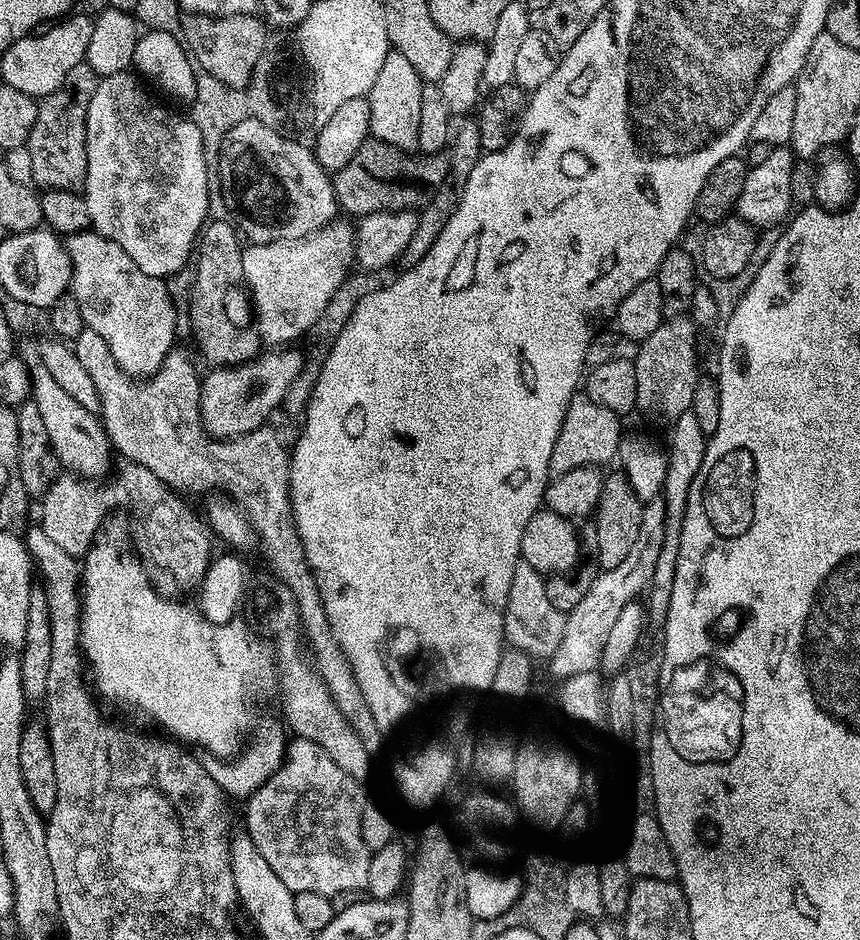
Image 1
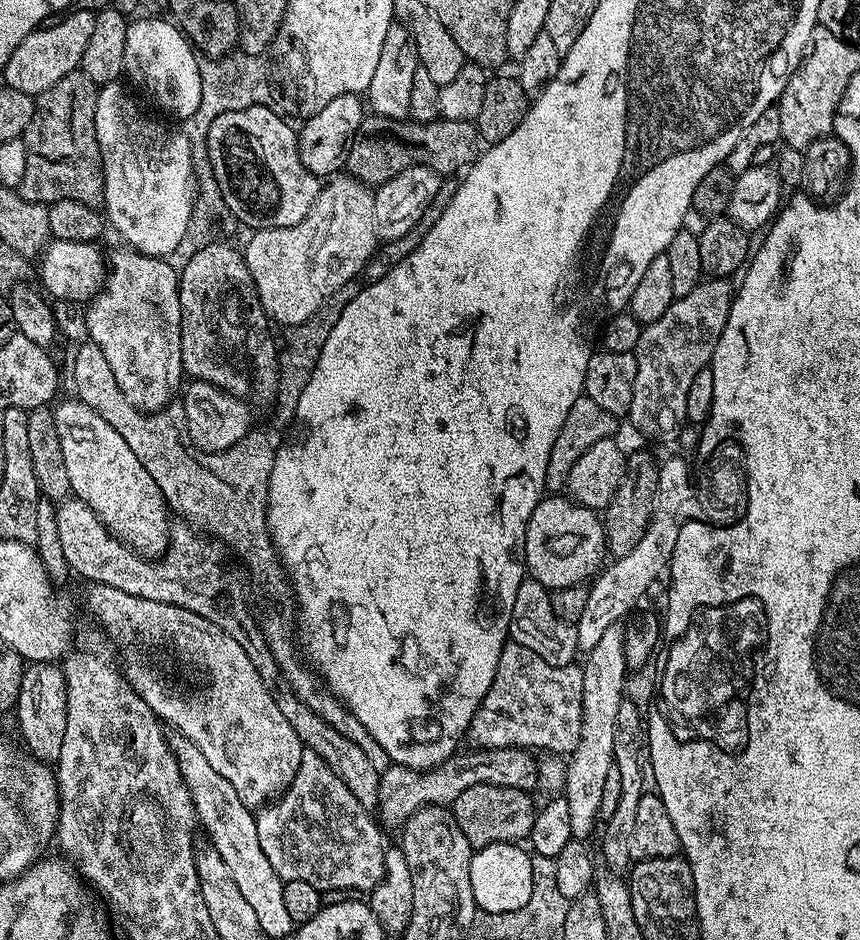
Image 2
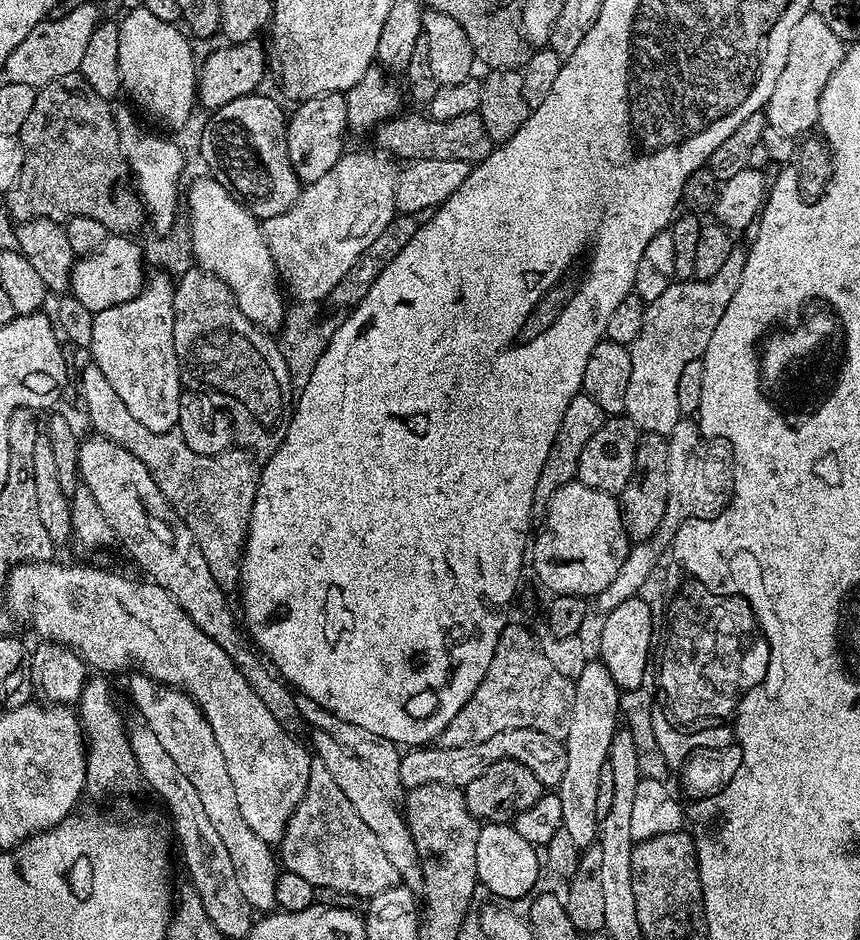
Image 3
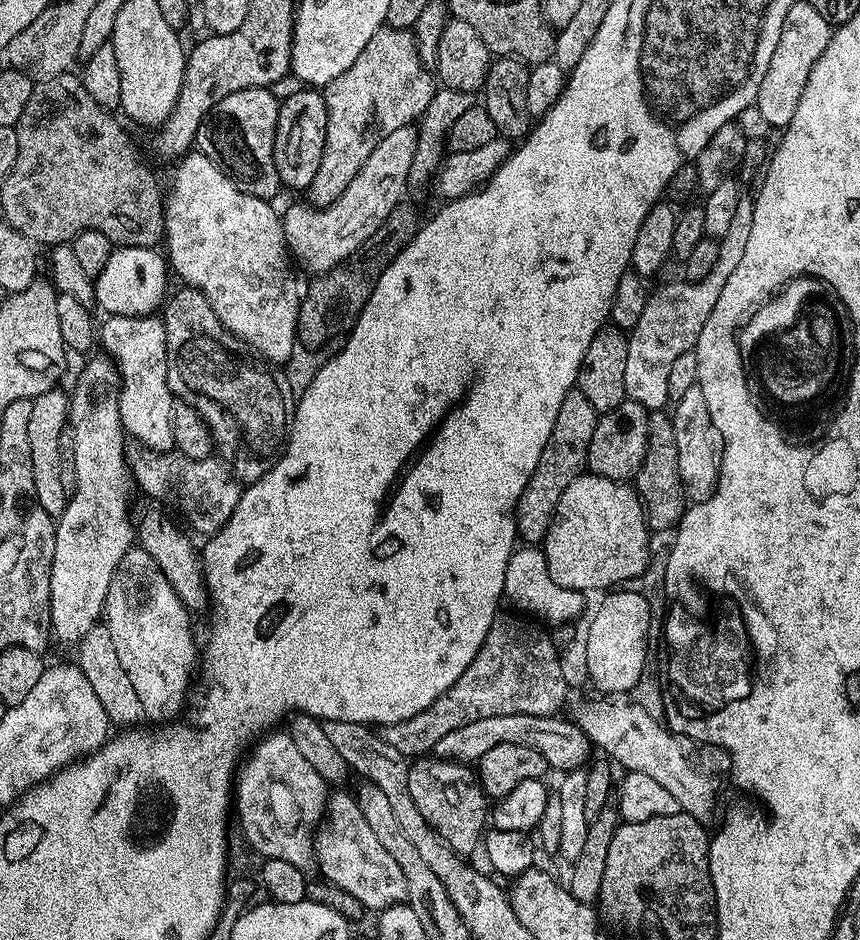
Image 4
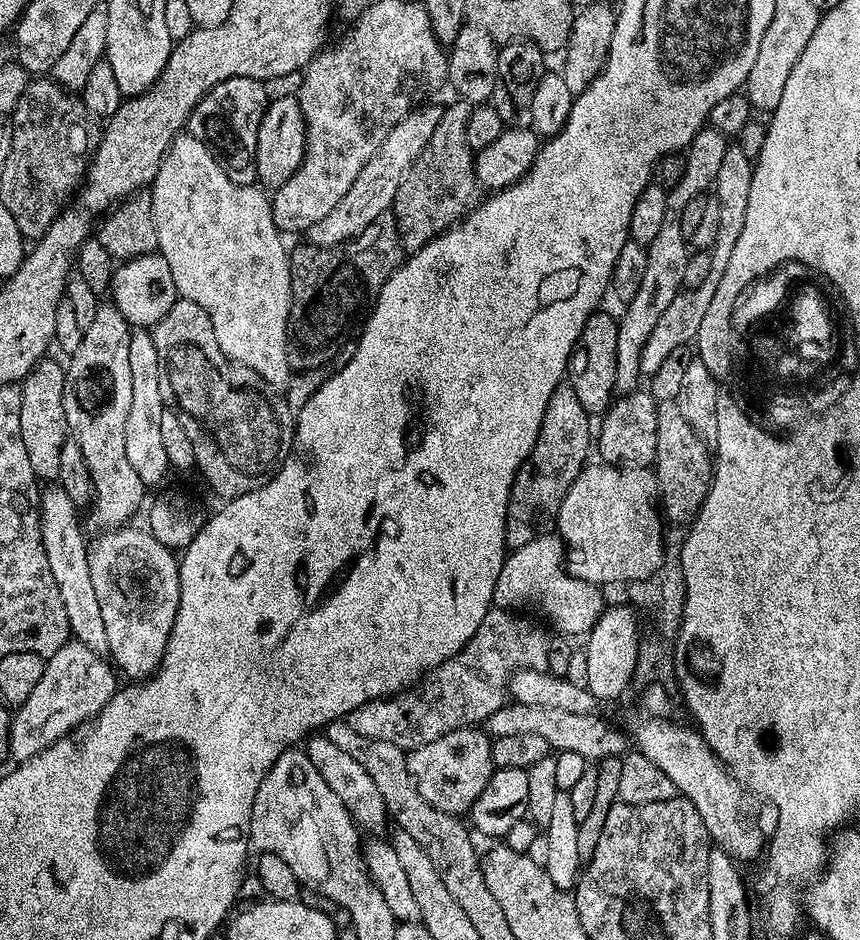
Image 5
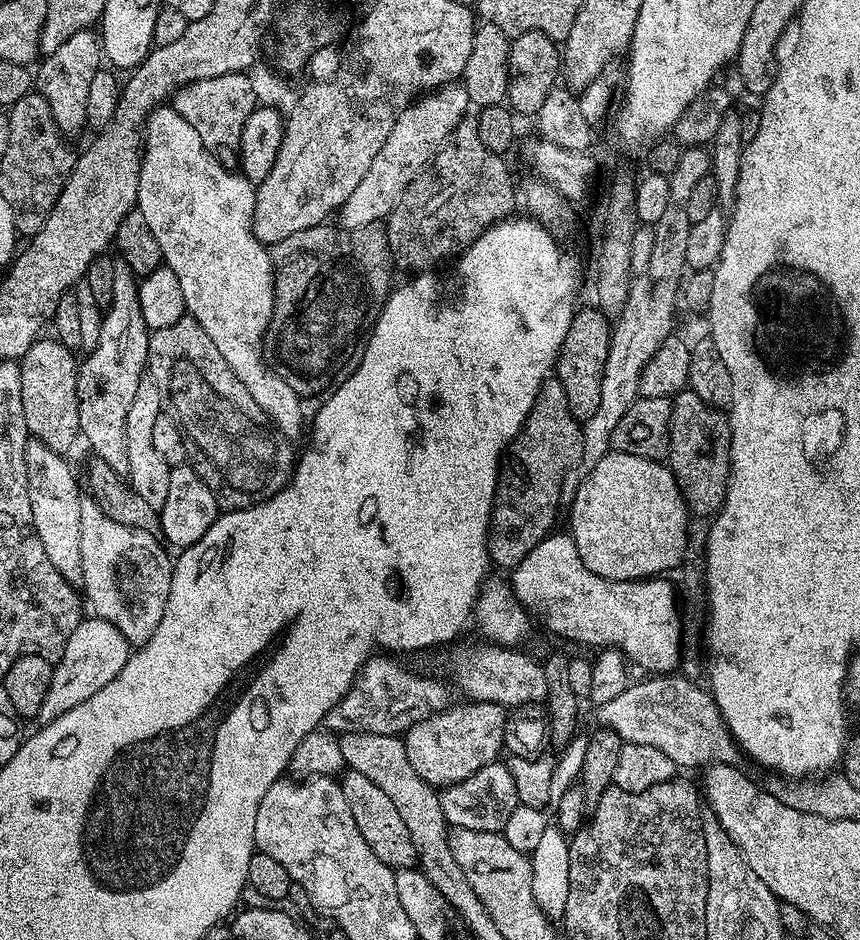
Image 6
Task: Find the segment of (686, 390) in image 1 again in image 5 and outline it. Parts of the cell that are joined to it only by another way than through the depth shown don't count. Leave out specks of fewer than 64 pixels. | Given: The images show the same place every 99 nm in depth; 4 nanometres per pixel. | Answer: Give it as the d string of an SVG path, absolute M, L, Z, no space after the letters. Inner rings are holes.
M737 142L729 143L725 157L722 158L721 169L718 170L718 178L714 185L714 199L719 202L719 228L715 242L708 250L711 256L710 273L702 285L697 288L681 289L680 293L675 296L674 301L670 302L669 306L666 306L666 310L664 310L661 317L658 318L658 323L654 326L650 338L647 339L646 346L643 347L642 360L639 363L641 375L651 376L656 373L658 368L662 366L663 359L665 359L671 351L687 347L690 343L695 341L698 328L702 326L702 319L706 314L707 307L710 306L711 299L714 298L715 291L718 290L718 285L722 282L726 267L730 263L732 254L734 254L734 247L738 243L738 239L742 235L742 229L746 224L746 207L750 198L750 185L753 181L753 170L753 159L745 156L744 151Z

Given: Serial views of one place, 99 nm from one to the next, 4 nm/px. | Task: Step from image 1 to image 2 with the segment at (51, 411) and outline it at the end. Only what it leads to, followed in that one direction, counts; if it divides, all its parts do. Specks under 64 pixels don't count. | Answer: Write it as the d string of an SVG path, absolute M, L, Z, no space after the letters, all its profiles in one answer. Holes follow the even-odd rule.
M62 400L52 408L52 413L54 426L58 426L58 442L62 442L62 458L66 461L72 496L94 510L108 531L133 552L149 558L159 557L168 549L170 509L158 482L150 478L126 438L102 414L90 410L81 400Z

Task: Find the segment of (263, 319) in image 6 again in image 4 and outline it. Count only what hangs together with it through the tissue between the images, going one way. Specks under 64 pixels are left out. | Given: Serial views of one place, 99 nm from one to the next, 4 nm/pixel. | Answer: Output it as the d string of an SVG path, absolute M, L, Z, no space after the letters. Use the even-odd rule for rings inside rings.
M192 150L187 153L179 161L180 164L176 168L176 173L172 176L172 185L167 185L166 199L164 201L164 240L168 244L166 249L167 263L170 265L171 271L181 276L183 283L190 288L197 288L199 292L206 298L206 302L210 302L210 306L214 310L214 314L218 314L218 318L231 330L241 341L251 347L251 349L260 355L269 363L284 364L294 348L297 347L298 337L296 334L296 323L300 317L300 302L302 299L301 289L296 289L296 276L288 269L288 260L290 264L290 253L288 244L284 241L284 221L279 211L275 212L269 201L262 198L254 198L254 194L246 194L240 189L224 171L214 162L210 162L210 158L206 158L199 150Z

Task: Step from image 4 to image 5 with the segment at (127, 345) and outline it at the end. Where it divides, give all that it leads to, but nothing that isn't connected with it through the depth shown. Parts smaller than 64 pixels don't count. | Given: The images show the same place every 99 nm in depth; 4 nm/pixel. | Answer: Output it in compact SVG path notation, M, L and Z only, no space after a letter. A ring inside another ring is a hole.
M133 331L130 338L130 378L134 394L130 402L130 418L126 418L126 458L130 458L130 466L134 466L144 485L152 486L162 483L170 469L162 443L162 410L166 405L160 389L158 350L154 350L151 331Z

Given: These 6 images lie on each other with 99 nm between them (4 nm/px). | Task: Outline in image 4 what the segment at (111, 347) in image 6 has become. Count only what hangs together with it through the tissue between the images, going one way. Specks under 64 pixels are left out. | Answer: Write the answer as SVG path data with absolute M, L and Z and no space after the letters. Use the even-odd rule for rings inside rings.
M99 354L100 356L93 355L91 358L93 360L88 360L84 364L84 369L81 370L80 373L76 376L76 385L73 388L70 388L70 399L68 401L68 423L73 430L73 438L74 438L74 471L75 477L77 478L77 485L74 486L74 492L72 495L68 497L68 505L66 506L66 510L59 518L56 520L56 549L54 550L54 562L50 566L50 610L52 611L52 635L54 637L55 643L60 643L64 648L70 648L70 650L75 649L82 637L92 629L94 625L98 623L101 619L103 610L104 610L104 603L106 602L106 590L110 590L110 578L114 576L114 570L118 566L118 562L122 562L122 558L124 557L125 553L128 552L128 549L133 547L134 544L134 520L131 520L128 517L128 484L130 488L130 469L128 467L128 457L126 455L126 443L124 444L124 440L126 441L126 433L124 427L122 426L122 422L120 421L120 371L116 369L116 365L112 363L111 359L107 355Z

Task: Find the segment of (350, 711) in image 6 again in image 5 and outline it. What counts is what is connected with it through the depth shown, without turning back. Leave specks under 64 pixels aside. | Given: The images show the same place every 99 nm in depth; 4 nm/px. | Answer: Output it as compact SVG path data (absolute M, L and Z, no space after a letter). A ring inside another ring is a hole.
M495 606L489 608L482 626L456 656L431 669L417 690L405 690L382 700L371 700L346 718L350 730L362 738L390 742L405 750L421 748L459 728L483 725L494 710L509 703L508 684L521 668L543 672L547 666L549 633L523 620L523 615Z

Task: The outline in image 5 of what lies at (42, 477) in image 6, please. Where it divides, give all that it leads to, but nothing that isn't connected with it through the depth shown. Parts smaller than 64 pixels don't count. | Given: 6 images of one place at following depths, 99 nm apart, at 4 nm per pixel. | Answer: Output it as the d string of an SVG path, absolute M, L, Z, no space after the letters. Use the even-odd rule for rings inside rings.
M48 486L41 491L42 544L46 550L46 560L50 562L50 574L54 574L54 582L58 582L58 594L62 594L62 606L66 606L66 618L70 622L72 636L78 642L90 646L90 650L104 654L108 651L106 622L102 622L102 610L98 610L98 597L94 595L94 582L90 582L90 548L87 543L84 545L85 525L79 514L78 507L62 487Z

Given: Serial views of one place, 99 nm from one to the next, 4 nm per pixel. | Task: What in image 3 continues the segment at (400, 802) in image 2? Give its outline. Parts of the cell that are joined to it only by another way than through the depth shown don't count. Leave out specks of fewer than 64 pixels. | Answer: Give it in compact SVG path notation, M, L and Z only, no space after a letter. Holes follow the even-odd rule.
M519 728L518 730L502 730L502 734L494 734L494 738L486 738L486 742L467 744L457 748L409 747L400 758L400 782L408 790L427 784L444 784L447 788L462 790L467 784L474 782L474 778L478 778L482 770L486 770L492 764L505 762L526 766L548 790L559 786L562 782L562 774L566 774L566 750L561 741L550 738L538 730Z

